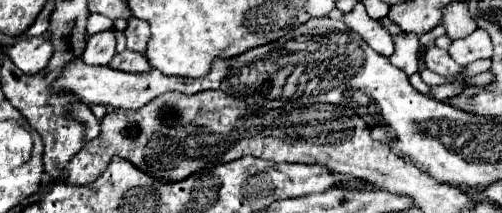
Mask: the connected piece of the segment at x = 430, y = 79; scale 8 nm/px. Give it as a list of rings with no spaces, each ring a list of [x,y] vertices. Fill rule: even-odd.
[[[422,70],[422,72],[420,72],[420,76],[422,76],[422,80],[424,80],[428,86],[438,86],[438,84],[446,84],[446,82],[452,82],[452,80],[454,80],[454,78],[438,76],[438,74],[430,72],[430,70]]]

